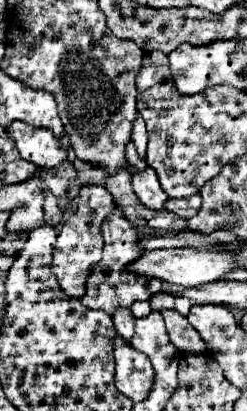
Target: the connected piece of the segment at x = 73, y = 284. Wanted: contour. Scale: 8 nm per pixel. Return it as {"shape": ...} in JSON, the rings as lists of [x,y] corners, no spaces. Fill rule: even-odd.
{"shape":[[[81,184],[81,192],[79,192],[79,198],[77,198],[77,200],[79,200],[79,202],[77,202],[77,210],[63,222],[61,232],[59,232],[59,236],[57,236],[57,244],[55,244],[55,248],[53,248],[53,266],[51,266],[51,270],[53,270],[55,278],[59,280],[61,290],[65,290],[69,296],[81,298],[81,296],[85,296],[85,280],[87,280],[89,274],[93,272],[91,268],[101,260],[103,244],[99,244],[99,240],[101,240],[101,230],[99,230],[99,228],[101,228],[103,218],[113,210],[113,196],[111,196],[105,188],[101,188],[101,186],[97,186],[97,184]]]}

